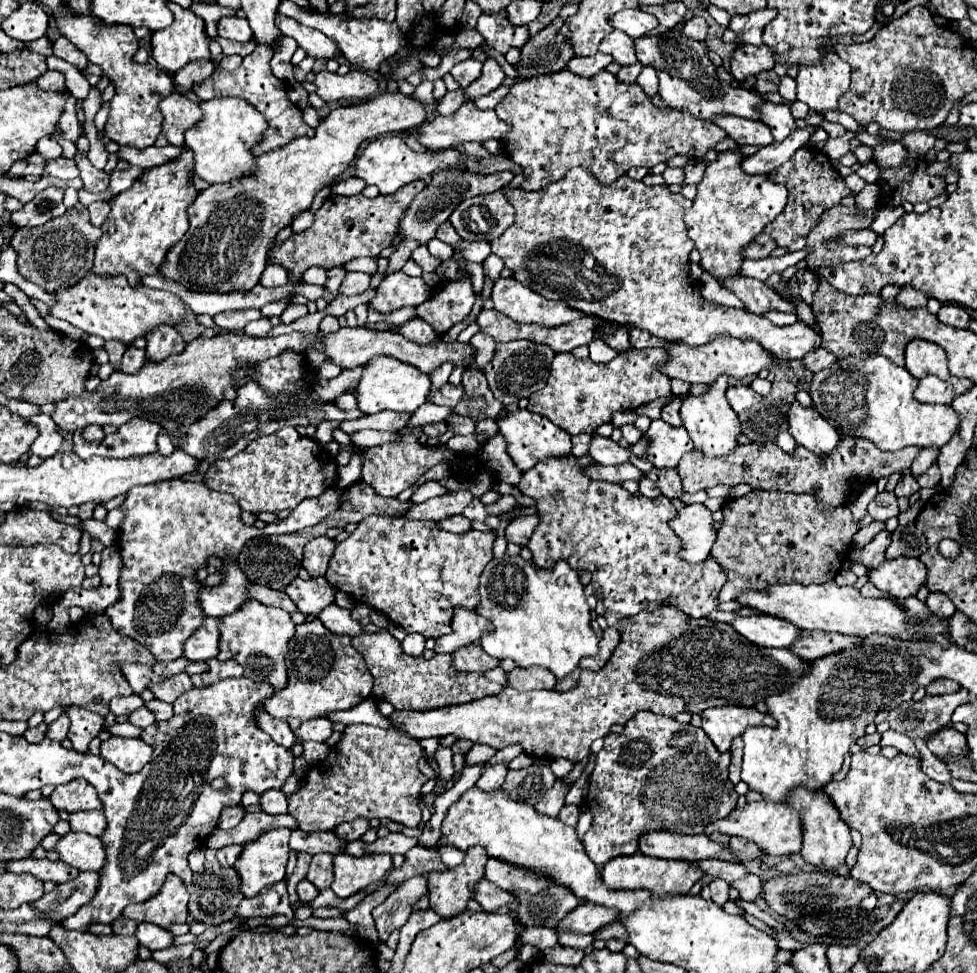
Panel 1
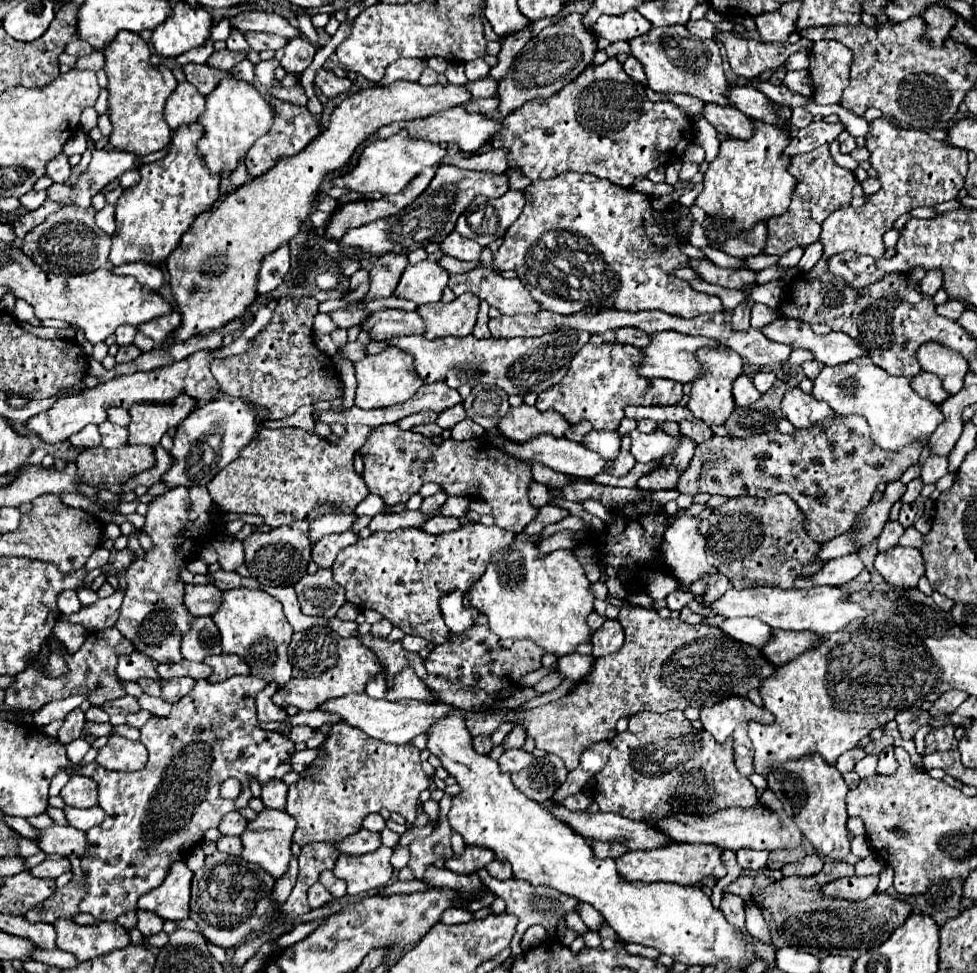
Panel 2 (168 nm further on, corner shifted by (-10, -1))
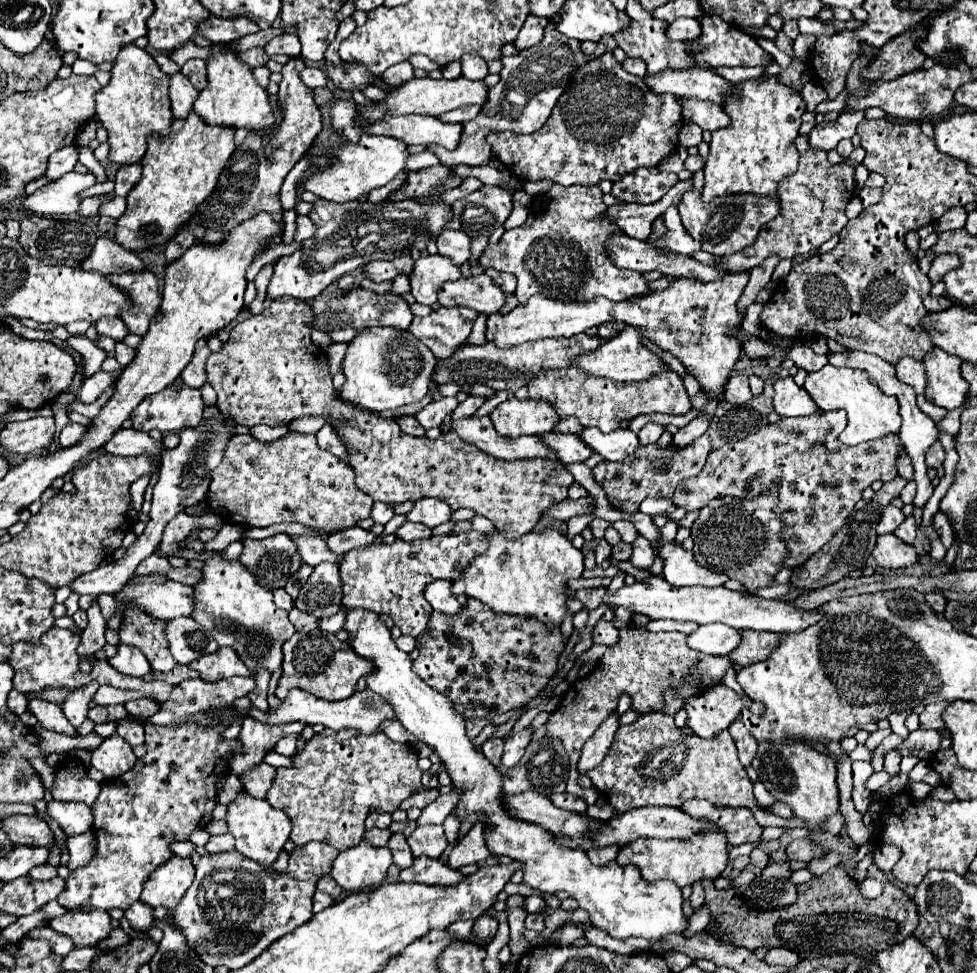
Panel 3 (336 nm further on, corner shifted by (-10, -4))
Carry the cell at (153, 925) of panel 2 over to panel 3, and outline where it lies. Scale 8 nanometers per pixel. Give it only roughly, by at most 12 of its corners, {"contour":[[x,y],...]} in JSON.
{"contour":[[136,901],[124,911],[134,929],[150,929],[152,907]]}

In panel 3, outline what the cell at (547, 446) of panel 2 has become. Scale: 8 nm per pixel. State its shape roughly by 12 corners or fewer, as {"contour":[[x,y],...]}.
{"contour":[[490,417],[450,421],[462,441],[496,459],[552,459],[538,437],[502,437]]}

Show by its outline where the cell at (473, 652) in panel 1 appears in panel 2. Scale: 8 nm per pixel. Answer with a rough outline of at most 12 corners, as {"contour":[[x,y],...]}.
{"contour":[[480,614],[436,646],[426,670],[502,692],[540,668],[530,640],[500,640]]}

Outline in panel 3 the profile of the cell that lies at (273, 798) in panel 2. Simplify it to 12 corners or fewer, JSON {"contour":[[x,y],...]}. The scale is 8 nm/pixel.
{"contour":[[260,763],[240,777],[244,789],[264,799],[276,769]]}

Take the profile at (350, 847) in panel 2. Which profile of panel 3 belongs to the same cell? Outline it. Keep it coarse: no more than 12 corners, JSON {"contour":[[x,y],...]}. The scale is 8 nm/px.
{"contour":[[370,829],[364,837],[378,847],[388,845],[390,829]]}

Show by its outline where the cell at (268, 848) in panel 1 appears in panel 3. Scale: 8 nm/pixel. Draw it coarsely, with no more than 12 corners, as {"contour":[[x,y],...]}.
{"contour":[[246,791],[228,805],[236,851],[266,867],[292,829]]}

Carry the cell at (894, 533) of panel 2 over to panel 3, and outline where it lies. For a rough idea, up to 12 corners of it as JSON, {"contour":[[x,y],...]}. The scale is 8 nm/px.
{"contour":[[894,505],[882,511],[878,535],[894,533],[904,513]]}

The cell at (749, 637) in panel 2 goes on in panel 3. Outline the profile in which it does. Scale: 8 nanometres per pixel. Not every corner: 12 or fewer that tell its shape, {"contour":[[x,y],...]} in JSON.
{"contour":[[702,625],[688,635],[690,649],[728,655],[740,631],[728,625]]}

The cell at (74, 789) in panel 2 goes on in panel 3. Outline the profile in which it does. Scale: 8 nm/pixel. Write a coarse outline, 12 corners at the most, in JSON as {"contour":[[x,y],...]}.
{"contour":[[79,759],[59,765],[56,801],[96,801],[100,783],[88,779]]}

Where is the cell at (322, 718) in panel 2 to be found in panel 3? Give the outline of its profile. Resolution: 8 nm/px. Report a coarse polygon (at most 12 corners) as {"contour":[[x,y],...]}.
{"contour":[[246,717],[230,771],[242,775],[262,761],[274,743],[298,735],[306,723],[266,725]]}

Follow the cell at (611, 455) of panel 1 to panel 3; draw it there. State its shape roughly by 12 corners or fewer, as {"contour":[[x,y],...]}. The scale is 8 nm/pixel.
{"contour":[[544,433],[564,465],[582,463],[592,451],[576,435]]}

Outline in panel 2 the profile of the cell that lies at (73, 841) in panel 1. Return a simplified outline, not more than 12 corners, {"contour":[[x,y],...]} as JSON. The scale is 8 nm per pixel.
{"contour":[[72,826],[40,830],[46,854],[82,858],[86,832]]}

